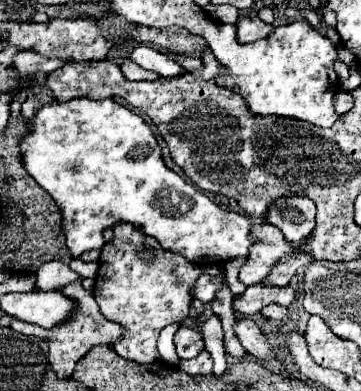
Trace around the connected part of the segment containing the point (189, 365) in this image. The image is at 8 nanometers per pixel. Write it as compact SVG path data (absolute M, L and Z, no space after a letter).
M204 348L196 358L192 360L180 360L178 368L186 374L210 374L212 372L212 356L208 354L208 350Z

